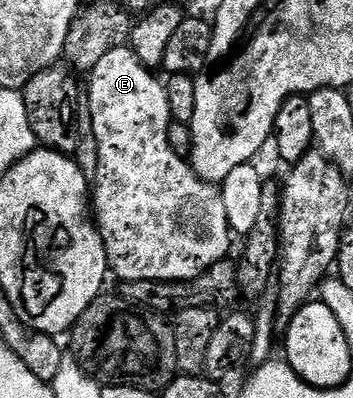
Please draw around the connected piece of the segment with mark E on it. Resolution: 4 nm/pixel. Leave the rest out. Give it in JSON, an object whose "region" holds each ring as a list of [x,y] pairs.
{"region":[[[131,47],[115,48],[94,66],[90,73],[92,85],[86,88],[86,112],[92,115],[90,127],[94,138],[98,142],[98,170],[94,177],[94,187],[90,192],[90,204],[94,209],[94,219],[96,227],[100,230],[100,237],[104,240],[104,249],[108,255],[108,267],[113,277],[117,276],[117,281],[131,281],[138,279],[150,280],[192,280],[200,276],[208,268],[214,266],[216,262],[229,255],[228,247],[234,241],[234,233],[228,226],[226,218],[226,206],[220,197],[220,188],[214,184],[208,184],[201,176],[196,175],[191,163],[185,157],[179,156],[171,149],[170,138],[168,137],[168,127],[173,122],[170,102],[168,101],[168,90],[163,79],[156,77],[157,73],[141,62]]]}

